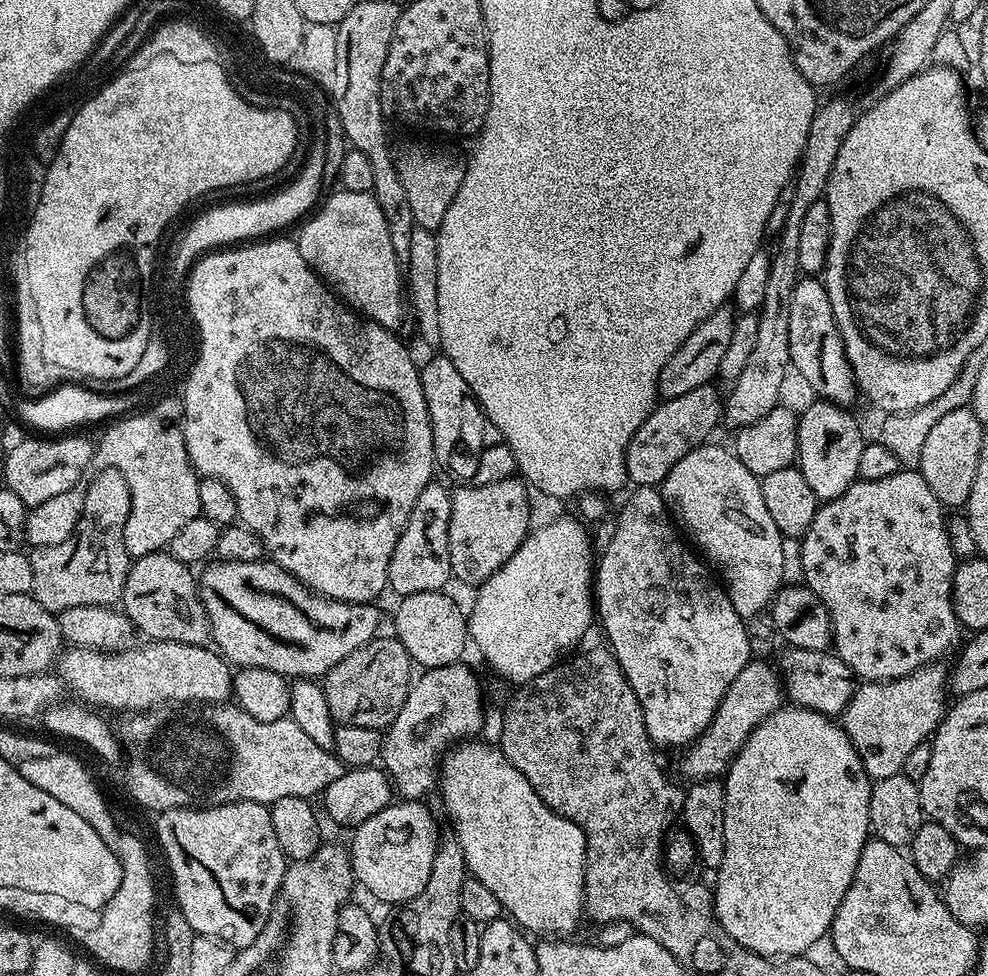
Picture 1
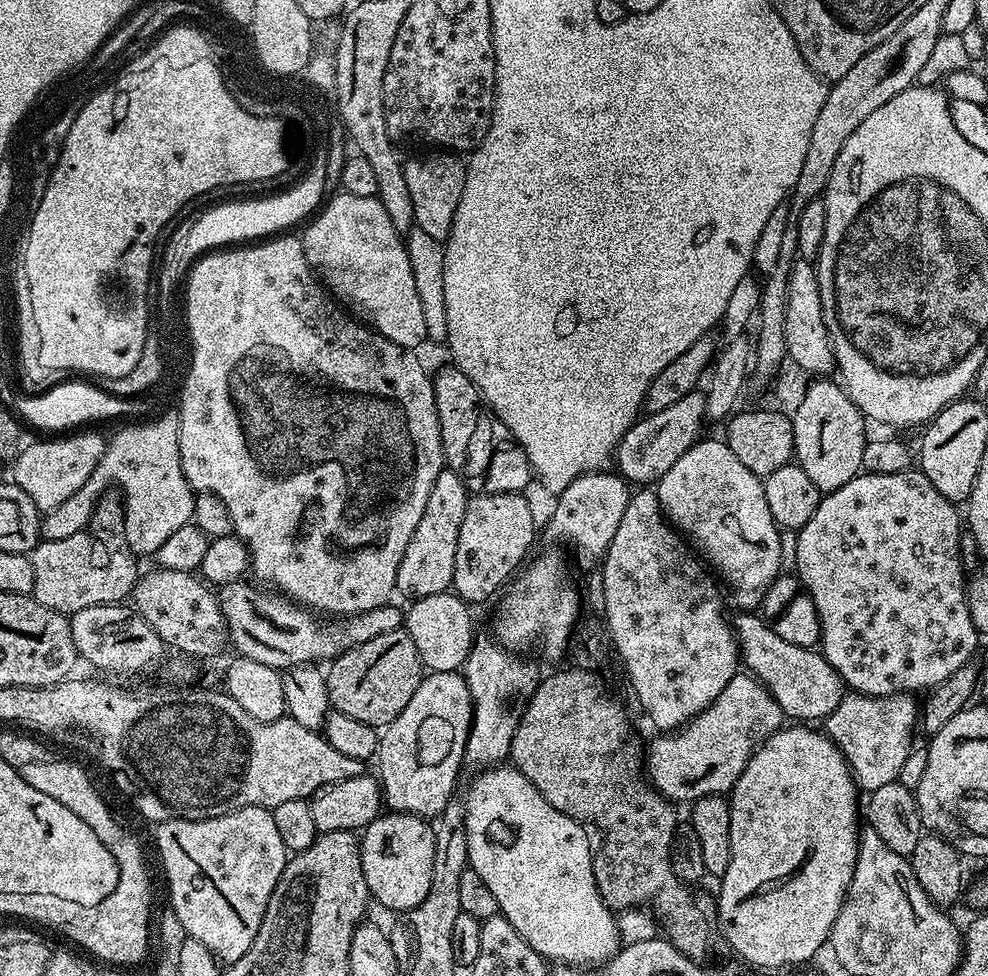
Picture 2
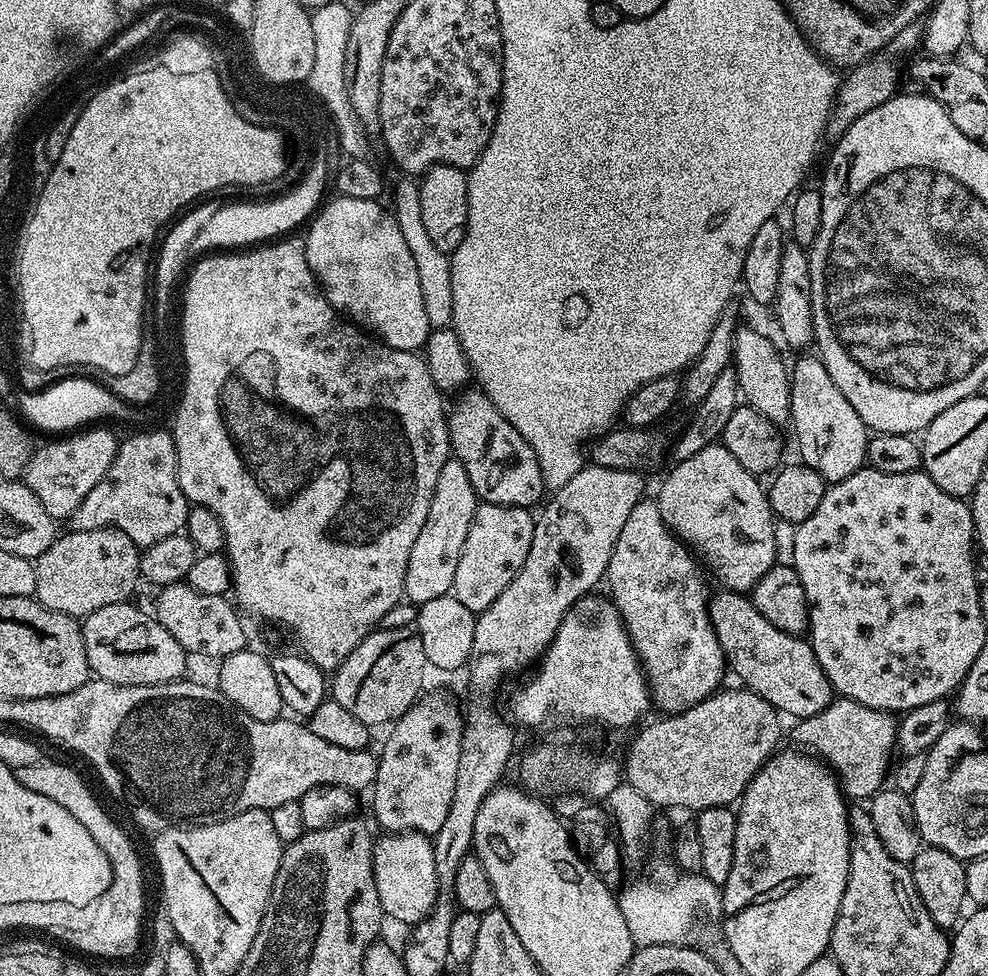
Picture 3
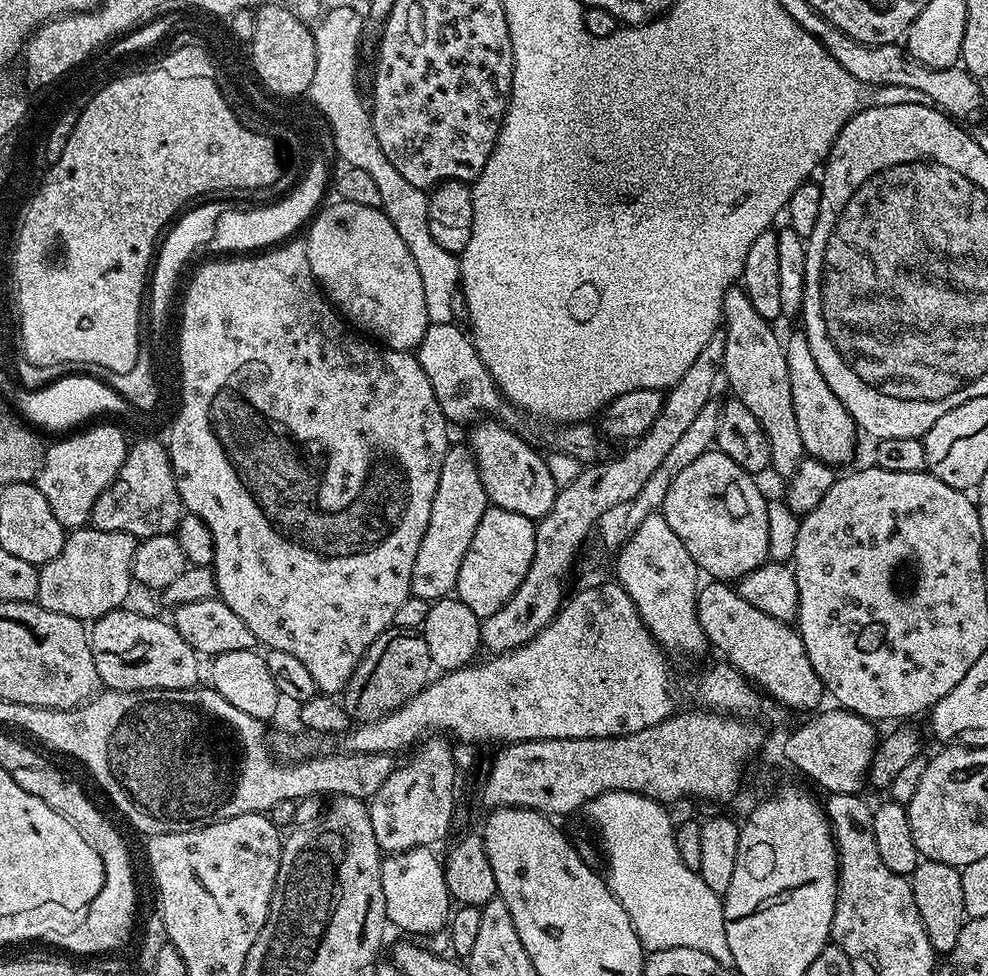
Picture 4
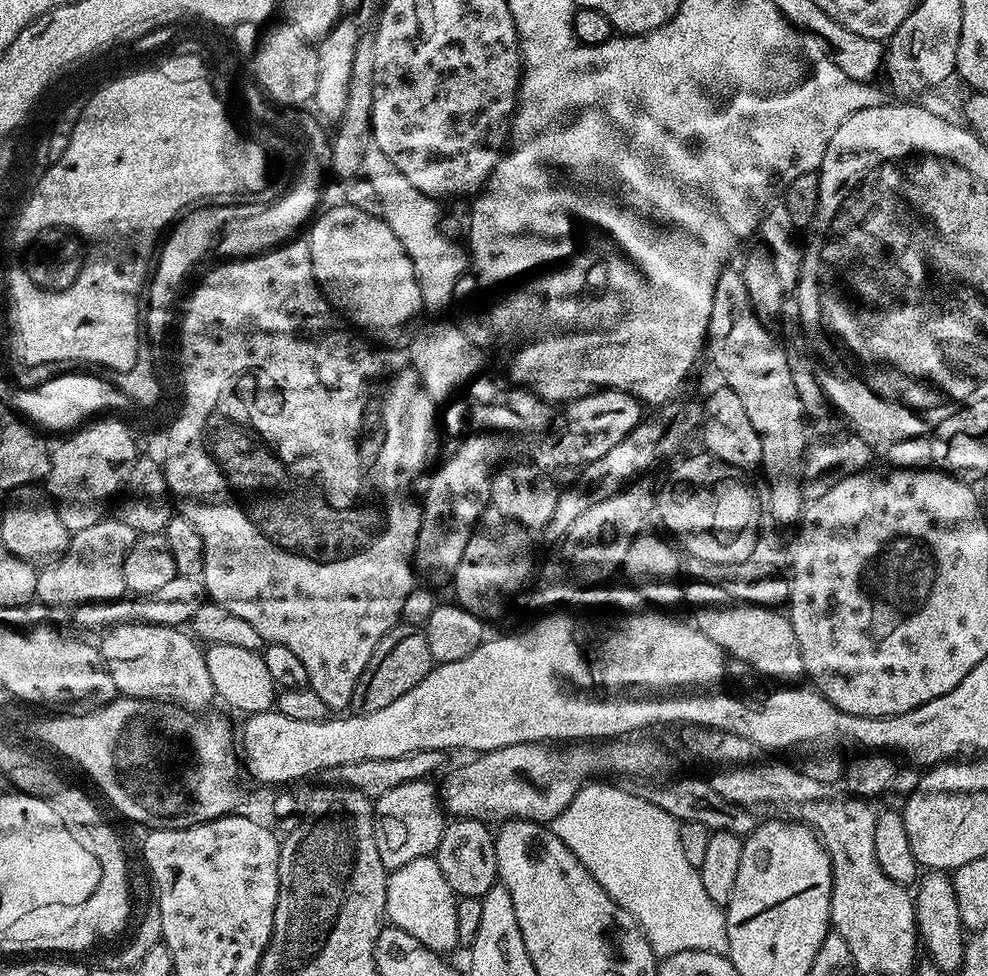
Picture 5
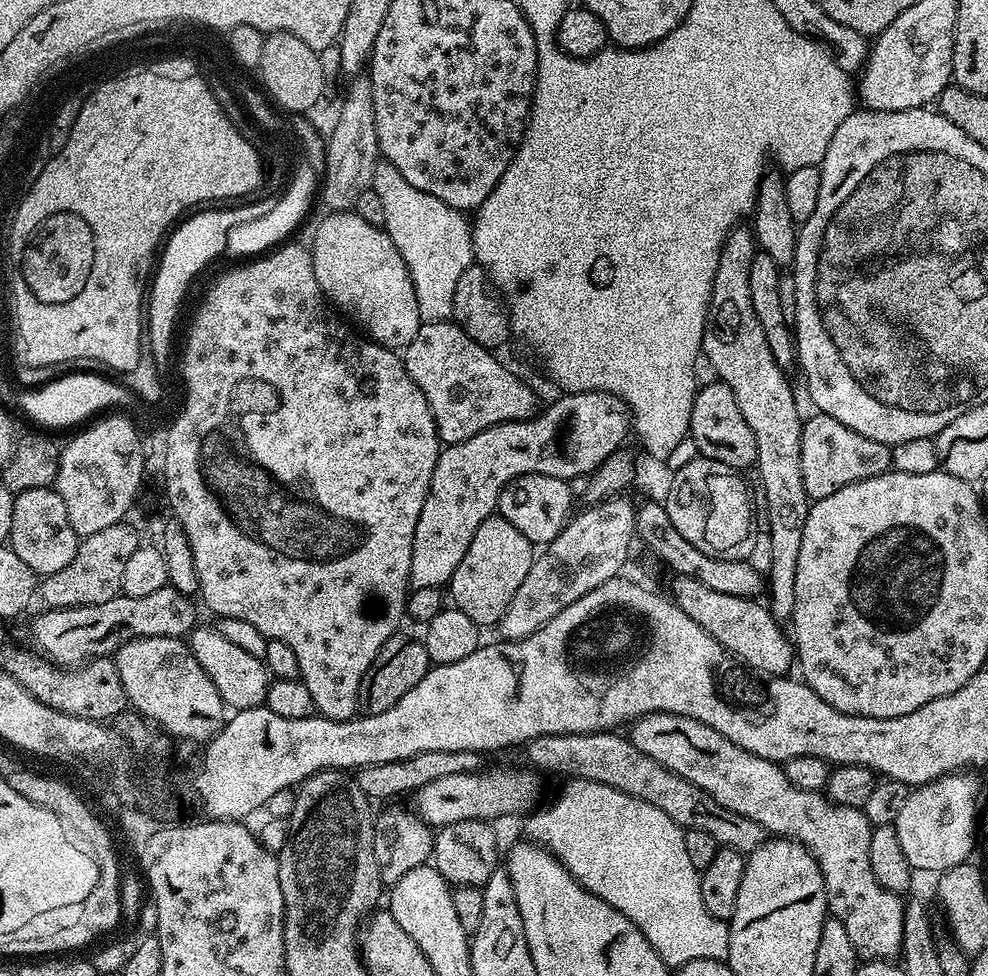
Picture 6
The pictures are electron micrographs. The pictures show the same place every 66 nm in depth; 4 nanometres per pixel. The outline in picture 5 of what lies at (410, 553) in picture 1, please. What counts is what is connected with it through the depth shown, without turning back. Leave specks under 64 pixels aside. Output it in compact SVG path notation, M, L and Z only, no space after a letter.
M468 434L457 439L456 444L435 465L428 486L422 496L424 513L418 530L415 571L421 581L429 585L447 585L456 572L466 542L476 523L492 502L492 478L501 462L507 461L508 444L500 434Z

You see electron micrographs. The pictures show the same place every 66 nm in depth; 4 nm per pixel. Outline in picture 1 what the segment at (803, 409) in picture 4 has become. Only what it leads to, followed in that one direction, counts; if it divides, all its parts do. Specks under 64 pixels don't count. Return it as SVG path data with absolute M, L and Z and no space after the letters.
M815 400L798 418L797 463L817 501L841 497L858 478L859 455L866 443L853 416L832 401Z

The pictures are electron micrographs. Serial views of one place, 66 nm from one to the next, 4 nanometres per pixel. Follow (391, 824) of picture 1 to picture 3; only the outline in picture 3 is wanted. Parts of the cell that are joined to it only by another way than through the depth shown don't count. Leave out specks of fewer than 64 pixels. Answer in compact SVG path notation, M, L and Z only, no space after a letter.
M389 832L381 837L381 840L379 837L372 846L372 865L374 866L374 886L378 886L378 898L384 907L384 915L391 919L393 916L400 924L415 926L429 916L438 899L431 839L423 832Z

